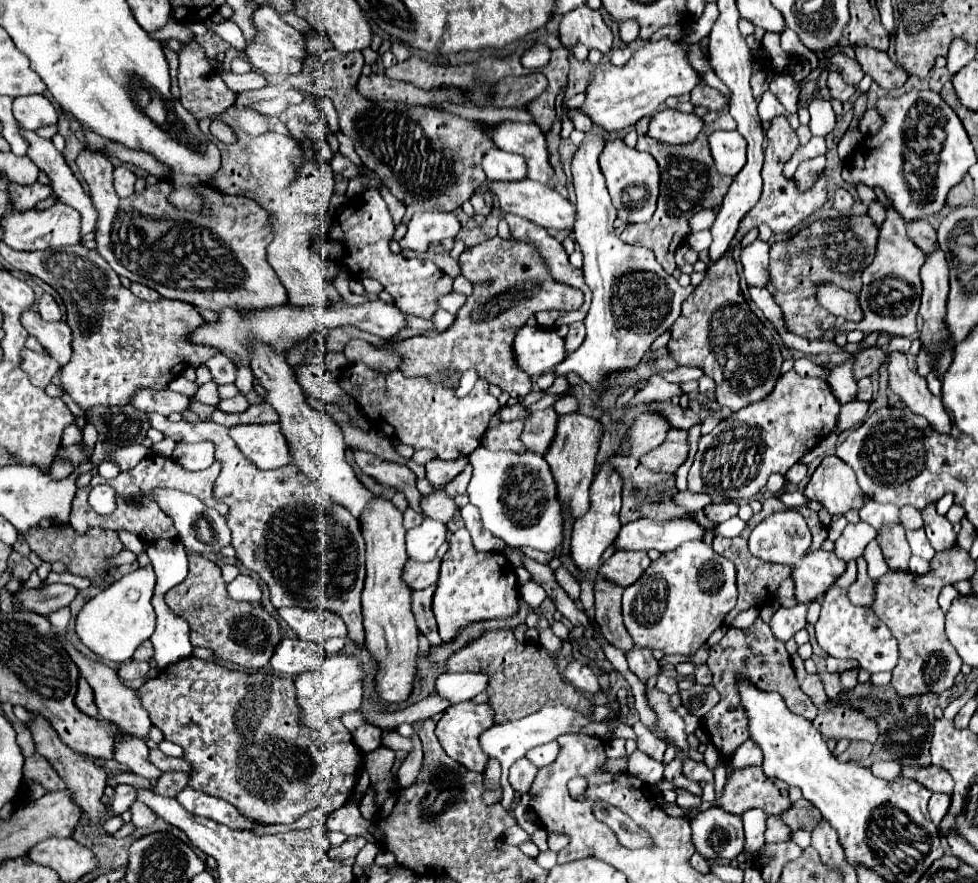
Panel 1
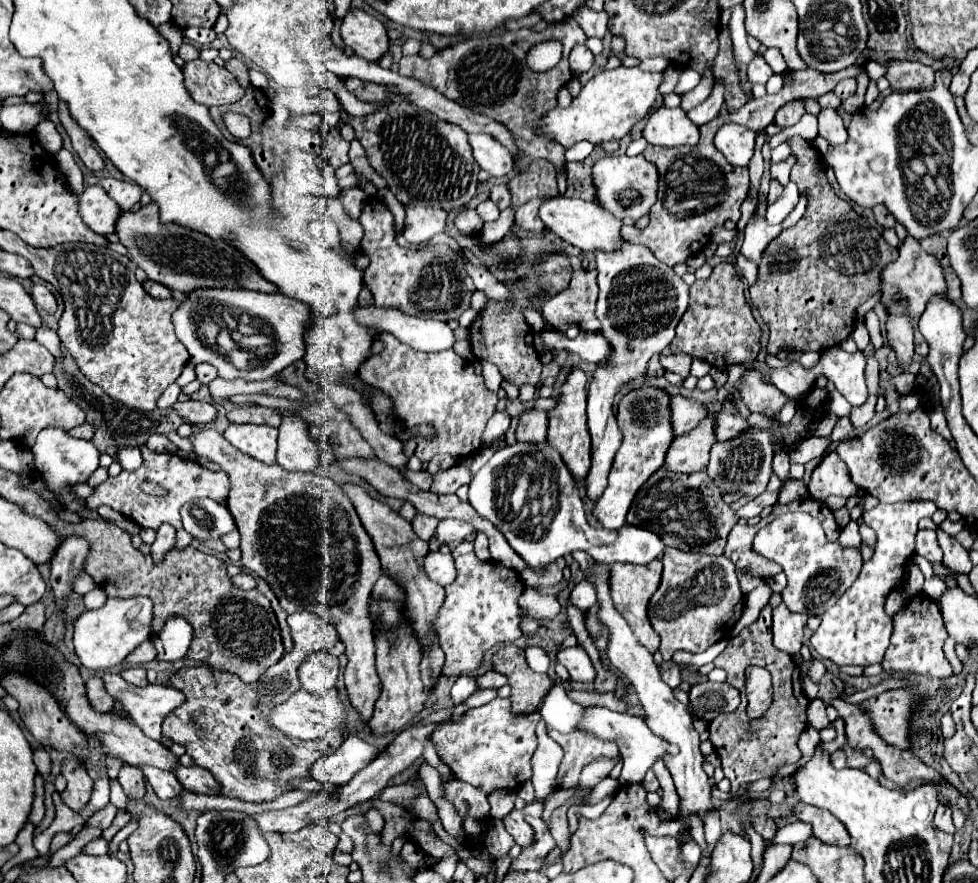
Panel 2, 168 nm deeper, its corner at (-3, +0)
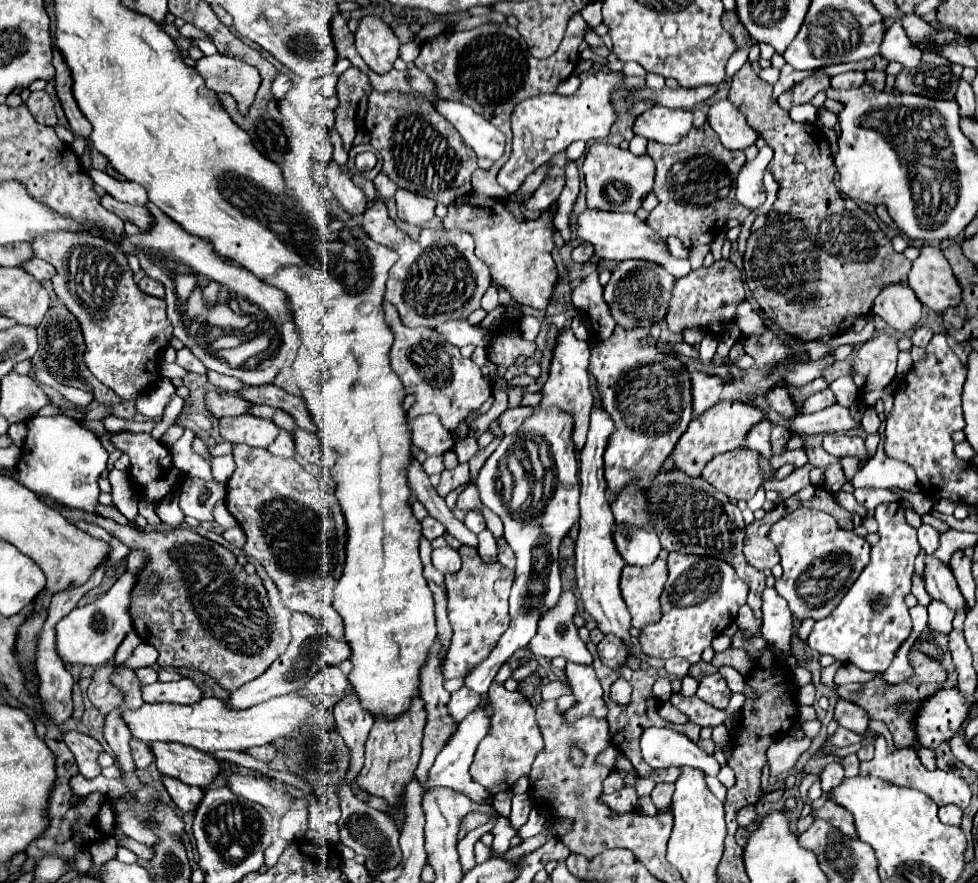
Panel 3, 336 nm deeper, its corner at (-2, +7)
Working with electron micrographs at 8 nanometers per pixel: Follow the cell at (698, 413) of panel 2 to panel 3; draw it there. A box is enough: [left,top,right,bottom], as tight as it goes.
[691,372,723,416]

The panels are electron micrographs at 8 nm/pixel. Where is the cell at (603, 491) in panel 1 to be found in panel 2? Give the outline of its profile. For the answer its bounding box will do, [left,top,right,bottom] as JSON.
[594,385,676,529]

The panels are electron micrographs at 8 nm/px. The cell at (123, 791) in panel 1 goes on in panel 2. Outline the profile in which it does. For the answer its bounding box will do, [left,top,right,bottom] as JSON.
[118,765,146,799]

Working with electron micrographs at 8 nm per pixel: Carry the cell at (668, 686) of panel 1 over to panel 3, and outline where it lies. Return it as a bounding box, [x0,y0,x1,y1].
[665,658,689,678]

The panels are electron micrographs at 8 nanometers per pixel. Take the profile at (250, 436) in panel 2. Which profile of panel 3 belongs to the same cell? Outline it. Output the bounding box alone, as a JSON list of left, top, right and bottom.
[219,414,279,448]

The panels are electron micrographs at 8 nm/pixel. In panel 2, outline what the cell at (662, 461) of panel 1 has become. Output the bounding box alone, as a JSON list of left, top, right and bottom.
[664,417,714,473]

